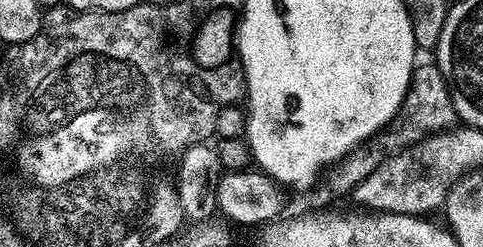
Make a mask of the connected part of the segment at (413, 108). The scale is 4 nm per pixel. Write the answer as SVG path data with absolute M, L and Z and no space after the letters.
M418 65L414 69L413 81L409 83L409 90L405 93L397 116L369 141L354 147L328 167L330 192L352 195L357 185L367 180L367 176L371 176L371 172L375 172L375 168L379 168L389 155L396 154L398 150L403 150L431 134L446 130L457 121L457 113L453 111L453 105L449 100L449 90L446 89L445 81L437 71L436 65Z

